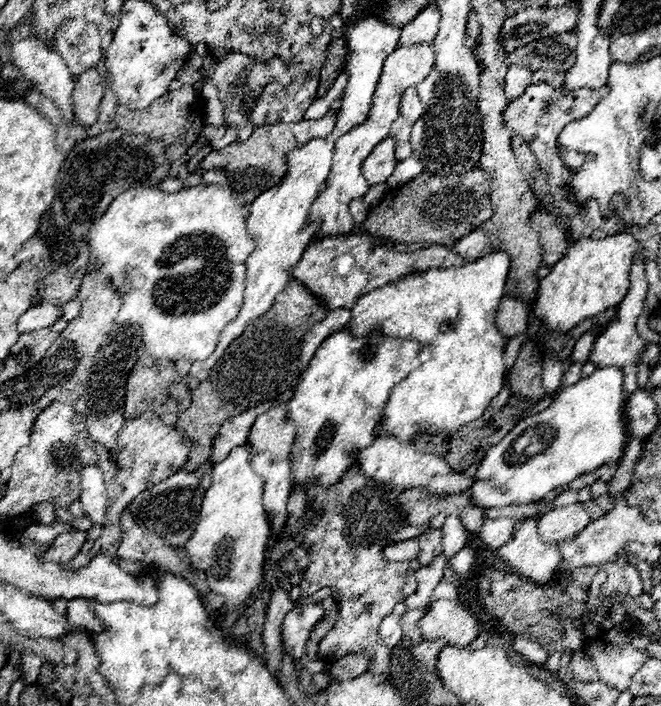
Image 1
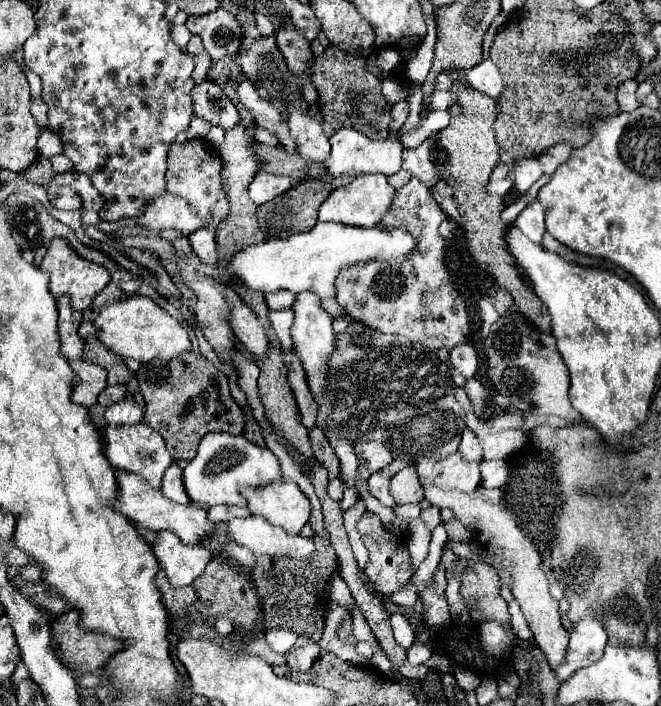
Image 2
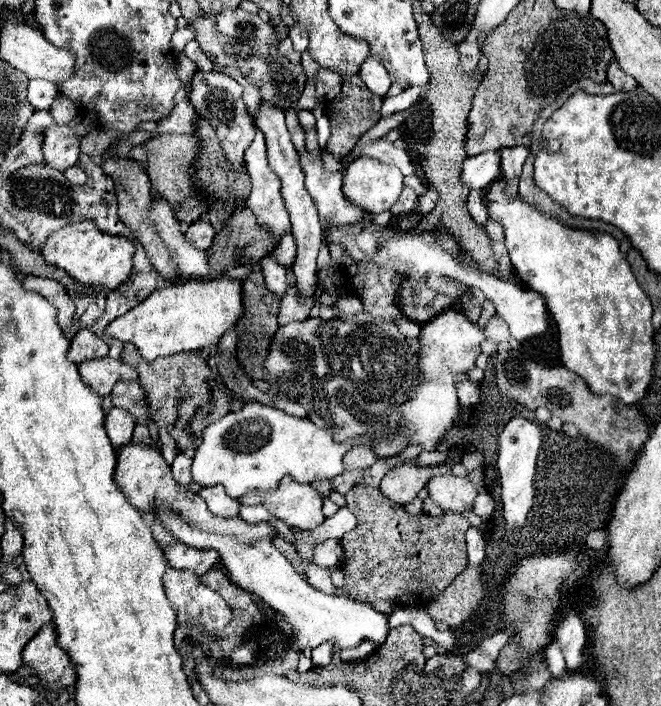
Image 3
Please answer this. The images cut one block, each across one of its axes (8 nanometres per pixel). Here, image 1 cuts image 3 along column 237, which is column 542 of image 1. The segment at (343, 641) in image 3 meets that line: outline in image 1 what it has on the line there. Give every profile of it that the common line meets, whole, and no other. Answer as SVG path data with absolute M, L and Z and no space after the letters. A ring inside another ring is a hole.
M522 520L514 526L512 540L496 550L496 554L518 574L546 584L560 564L560 550L554 544L540 540L536 520Z

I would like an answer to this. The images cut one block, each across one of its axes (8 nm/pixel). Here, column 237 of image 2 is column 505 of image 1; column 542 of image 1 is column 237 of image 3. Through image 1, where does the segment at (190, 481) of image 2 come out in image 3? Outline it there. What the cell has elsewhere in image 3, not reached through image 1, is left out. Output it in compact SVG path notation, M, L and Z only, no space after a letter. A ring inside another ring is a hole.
M250 400L238 412L226 414L204 430L204 440L192 464L192 480L200 486L222 484L232 498L240 498L248 492L272 492L284 476L292 476L298 482L330 480L344 472L342 458L352 446L372 448L366 436L336 442L334 432L334 428L314 426L308 418L296 418L268 404Z

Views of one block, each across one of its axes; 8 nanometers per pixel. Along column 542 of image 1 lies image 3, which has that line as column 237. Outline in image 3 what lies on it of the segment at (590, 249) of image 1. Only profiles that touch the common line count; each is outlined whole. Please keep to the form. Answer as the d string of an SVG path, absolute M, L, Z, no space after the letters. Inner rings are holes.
M228 276L208 282L190 280L186 284L154 290L138 306L110 322L106 336L132 342L142 358L154 360L158 356L172 356L218 344L220 338L236 326L242 312L242 280Z

